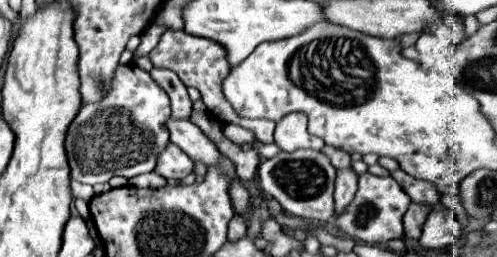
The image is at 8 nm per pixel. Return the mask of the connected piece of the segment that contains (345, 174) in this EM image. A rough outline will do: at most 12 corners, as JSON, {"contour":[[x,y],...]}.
{"contour":[[352,169],[336,171],[336,215],[356,195],[358,175]]}

